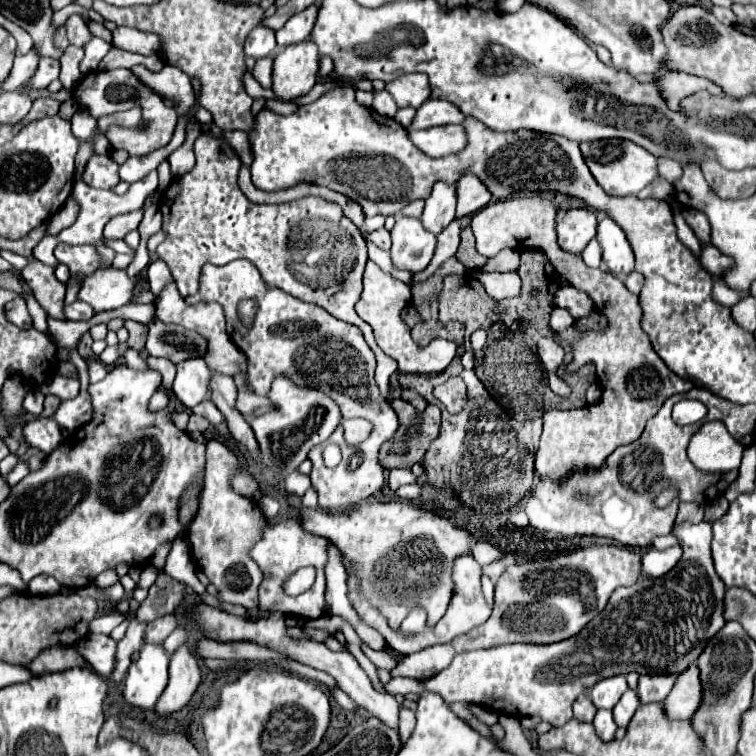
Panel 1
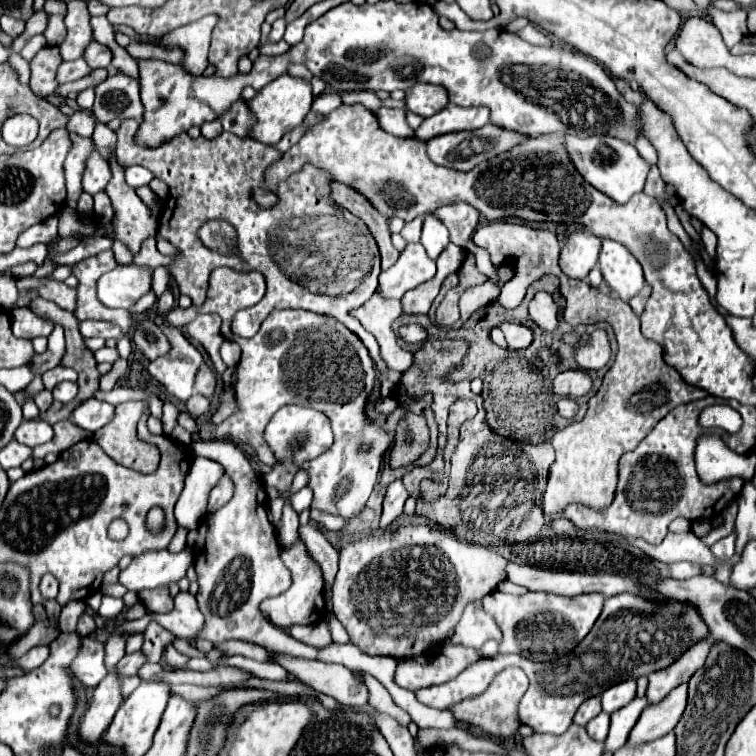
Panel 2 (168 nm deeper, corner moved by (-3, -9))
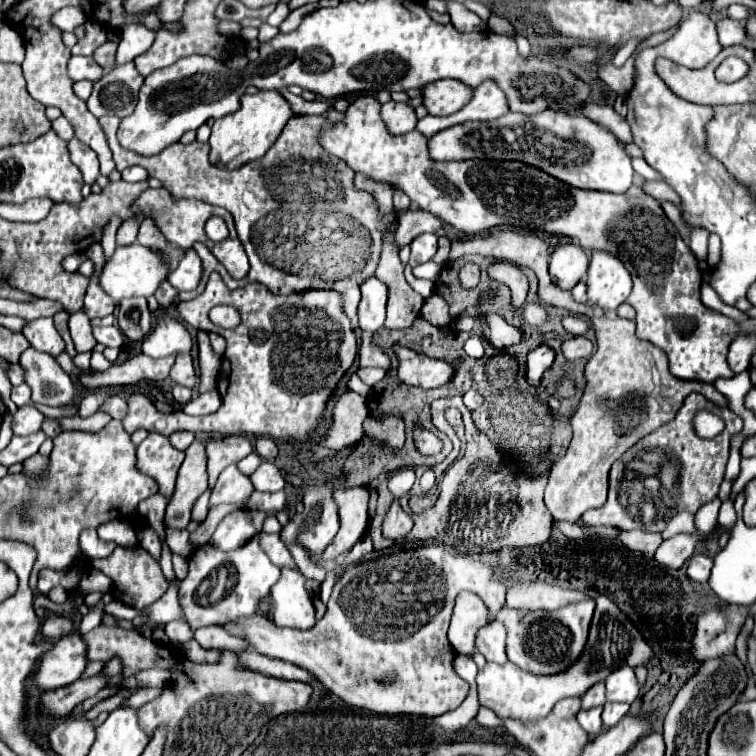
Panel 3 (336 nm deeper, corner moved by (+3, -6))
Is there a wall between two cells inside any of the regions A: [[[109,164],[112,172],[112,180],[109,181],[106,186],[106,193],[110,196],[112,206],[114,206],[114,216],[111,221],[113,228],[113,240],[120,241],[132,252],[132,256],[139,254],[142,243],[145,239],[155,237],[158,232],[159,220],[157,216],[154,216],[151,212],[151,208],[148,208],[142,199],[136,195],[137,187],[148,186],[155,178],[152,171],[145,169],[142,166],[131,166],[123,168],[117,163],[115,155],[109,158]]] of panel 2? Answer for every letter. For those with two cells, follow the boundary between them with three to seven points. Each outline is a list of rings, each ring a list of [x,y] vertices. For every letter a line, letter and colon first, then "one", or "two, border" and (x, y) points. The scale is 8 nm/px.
A: two, border (125, 168), (124, 179), (134, 190)

